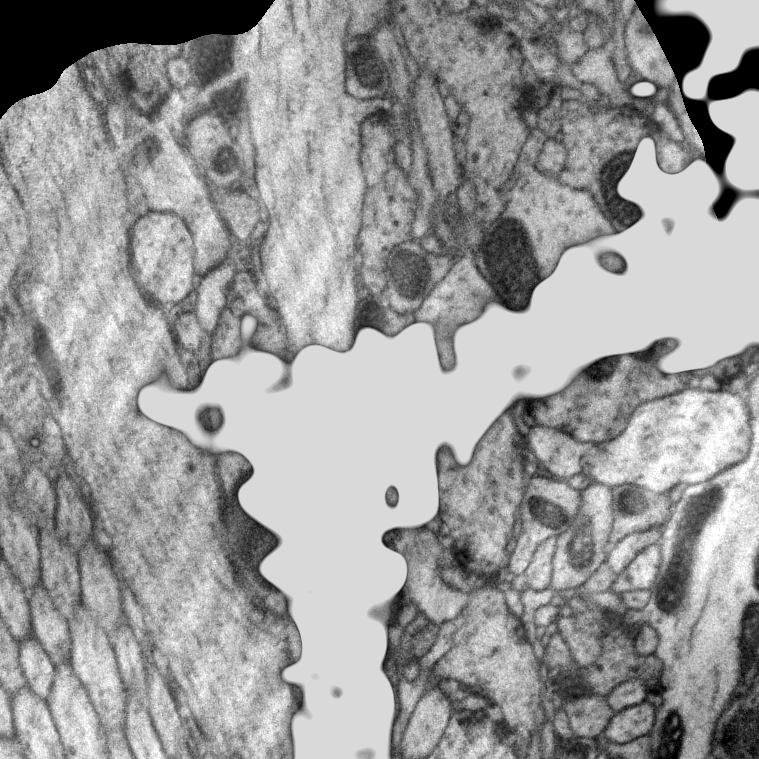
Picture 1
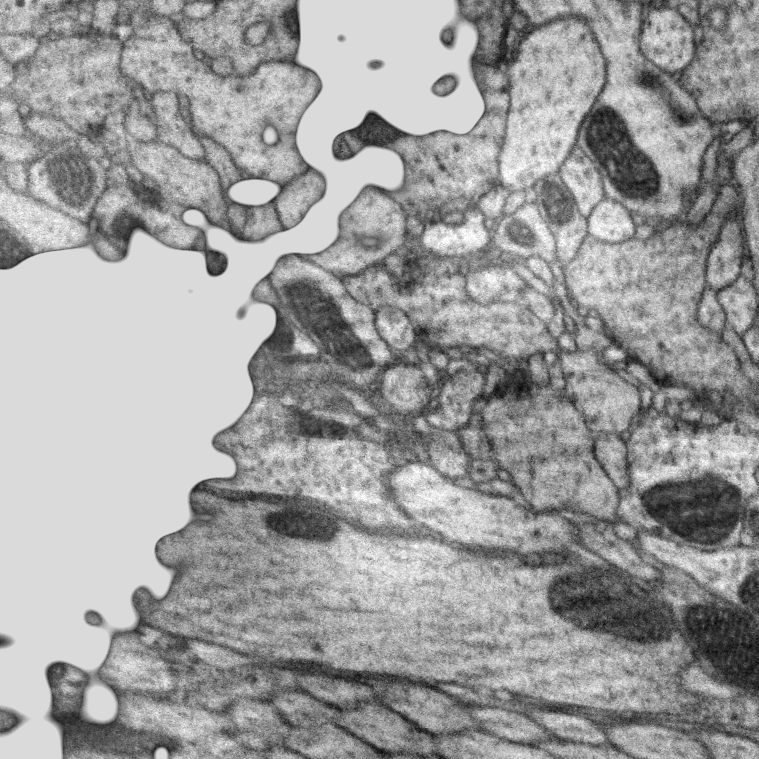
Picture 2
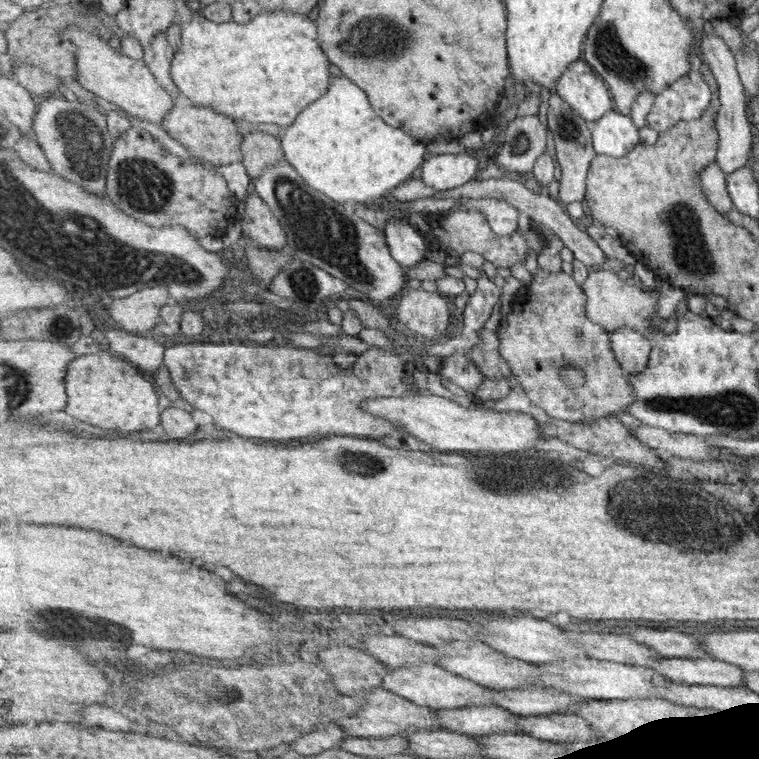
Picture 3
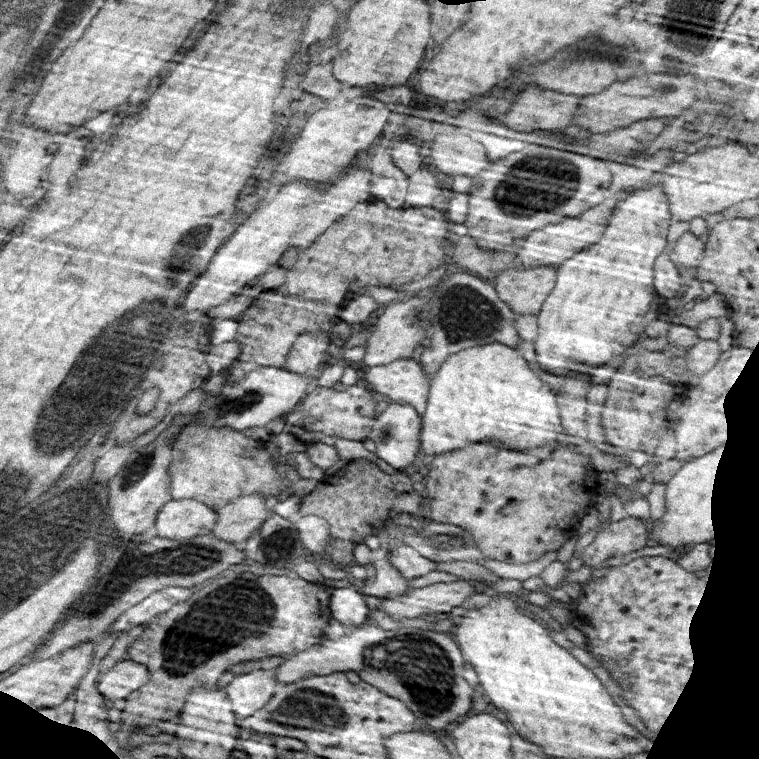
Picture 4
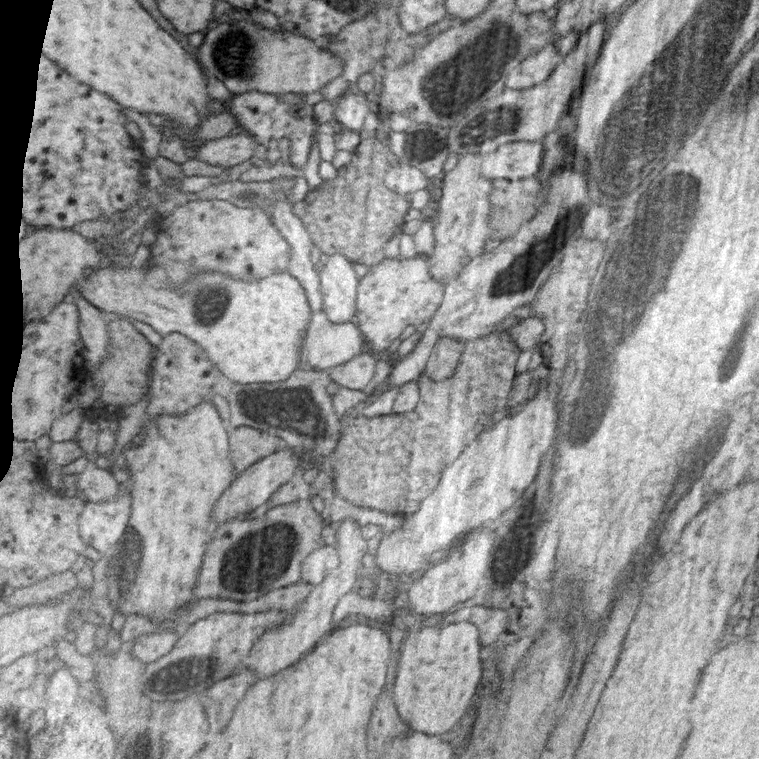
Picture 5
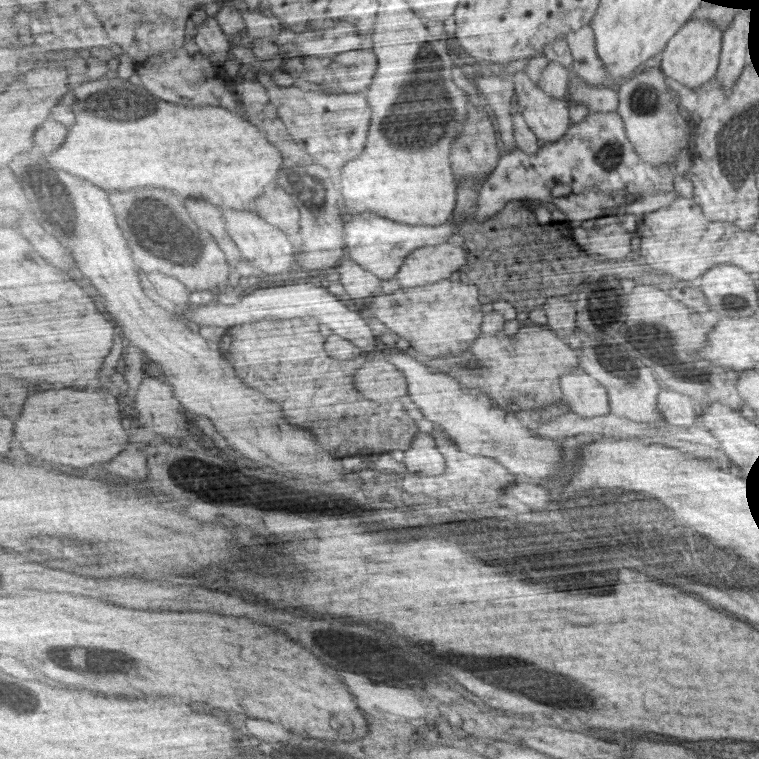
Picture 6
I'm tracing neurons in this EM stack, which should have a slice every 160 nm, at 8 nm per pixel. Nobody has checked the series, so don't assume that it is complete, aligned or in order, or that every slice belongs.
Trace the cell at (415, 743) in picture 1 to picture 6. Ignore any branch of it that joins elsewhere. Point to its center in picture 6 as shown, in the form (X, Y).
(583, 393)

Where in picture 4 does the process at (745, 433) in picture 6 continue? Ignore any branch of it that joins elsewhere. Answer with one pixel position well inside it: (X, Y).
(48, 683)

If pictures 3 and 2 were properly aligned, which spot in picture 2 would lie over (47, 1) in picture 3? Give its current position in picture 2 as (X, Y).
(60, 36)

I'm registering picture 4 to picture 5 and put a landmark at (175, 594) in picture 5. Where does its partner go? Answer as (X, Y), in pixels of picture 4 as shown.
(622, 175)

